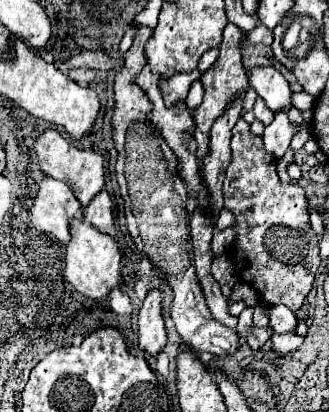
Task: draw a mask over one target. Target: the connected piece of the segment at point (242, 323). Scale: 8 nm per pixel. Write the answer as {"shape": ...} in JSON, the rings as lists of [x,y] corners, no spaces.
{"shape":[[[253,307],[245,308],[238,316],[237,333],[238,335],[246,340],[247,344],[251,347],[254,352],[257,352],[261,345],[256,338],[250,333],[250,328],[253,326],[252,316],[254,313]]]}

